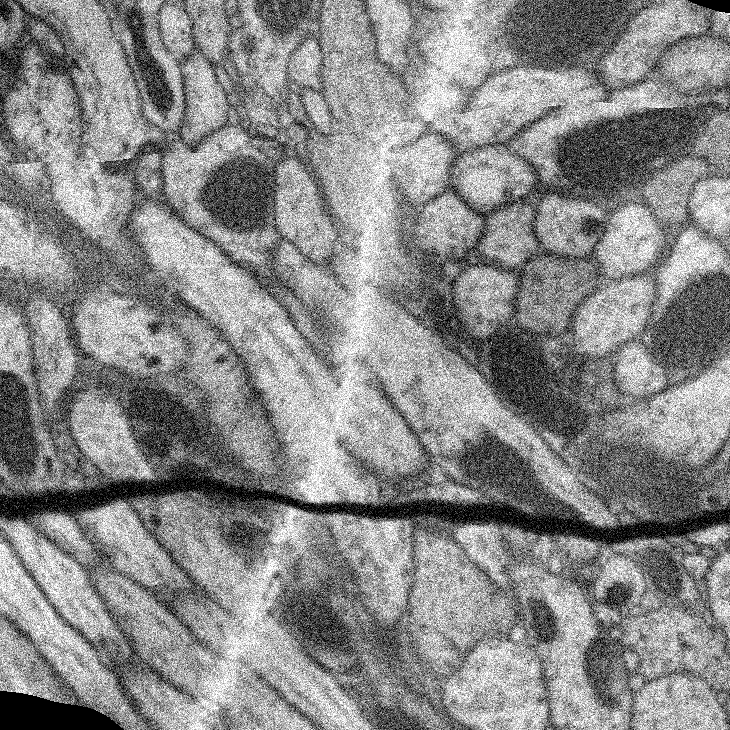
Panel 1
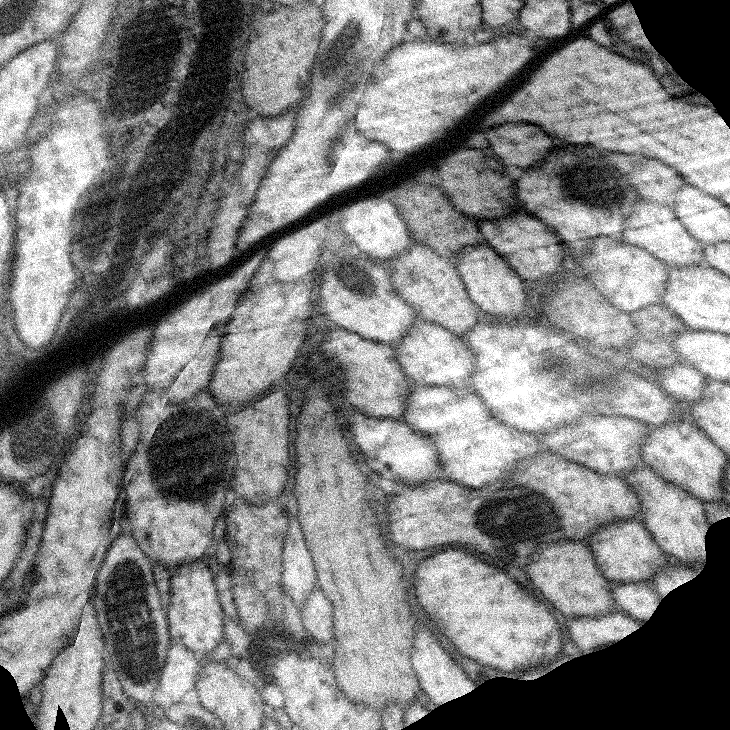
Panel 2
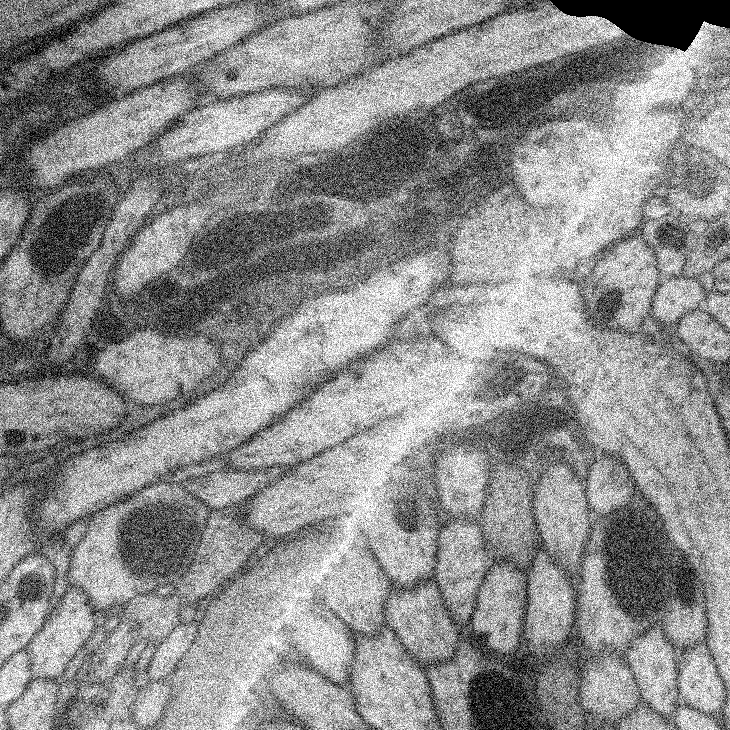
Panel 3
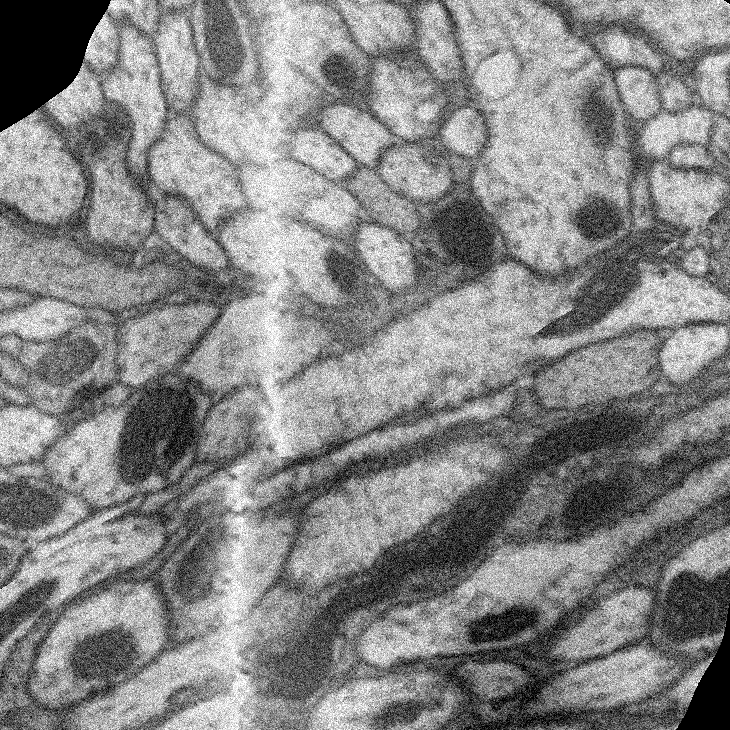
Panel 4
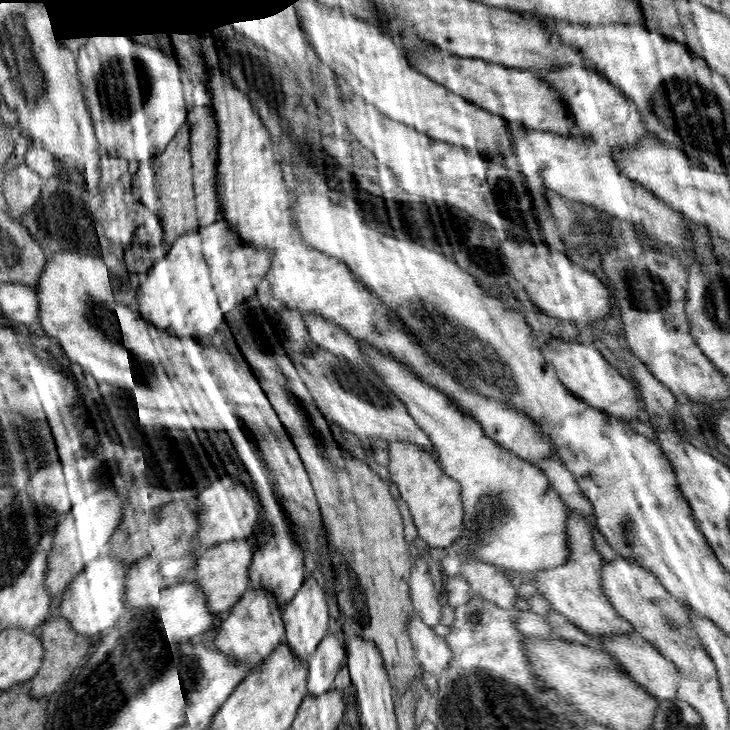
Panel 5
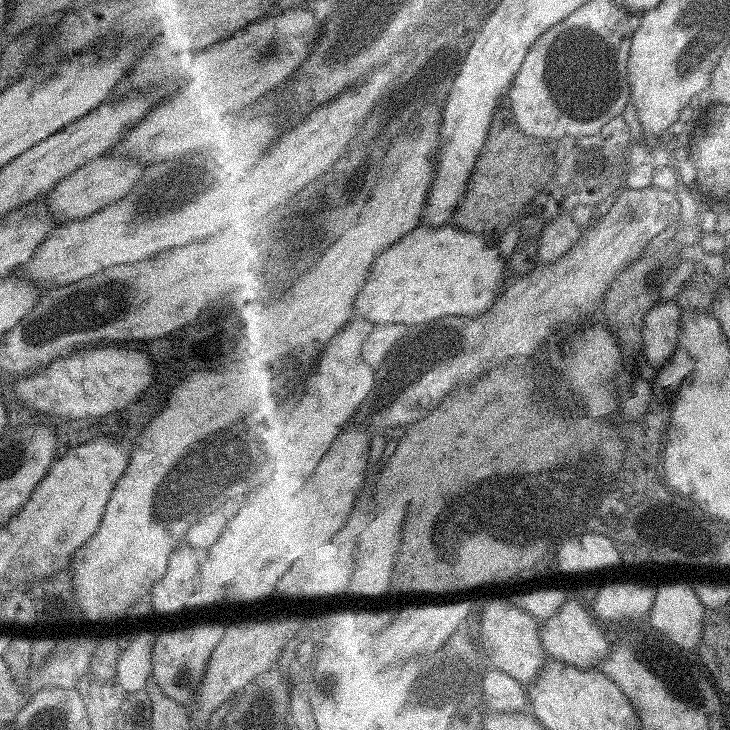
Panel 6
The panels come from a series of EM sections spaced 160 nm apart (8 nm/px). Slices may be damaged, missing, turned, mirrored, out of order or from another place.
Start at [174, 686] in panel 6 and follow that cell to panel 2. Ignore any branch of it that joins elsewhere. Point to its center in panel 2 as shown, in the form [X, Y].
[183, 666]

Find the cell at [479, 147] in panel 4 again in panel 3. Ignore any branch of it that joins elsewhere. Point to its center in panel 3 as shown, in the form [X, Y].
[607, 485]

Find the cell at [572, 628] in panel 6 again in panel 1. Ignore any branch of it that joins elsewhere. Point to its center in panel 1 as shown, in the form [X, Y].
[485, 177]

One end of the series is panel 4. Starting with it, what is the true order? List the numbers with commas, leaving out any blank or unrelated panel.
4, 2, 3, 1, 5, 6

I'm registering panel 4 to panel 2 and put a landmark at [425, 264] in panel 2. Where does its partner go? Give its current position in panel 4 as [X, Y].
[331, 191]

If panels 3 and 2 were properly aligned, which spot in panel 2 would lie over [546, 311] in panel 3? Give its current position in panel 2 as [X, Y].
[393, 85]

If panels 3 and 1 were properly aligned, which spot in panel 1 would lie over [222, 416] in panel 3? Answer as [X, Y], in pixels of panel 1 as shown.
[254, 330]

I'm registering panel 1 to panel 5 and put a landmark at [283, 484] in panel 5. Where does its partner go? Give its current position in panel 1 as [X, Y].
[441, 287]

